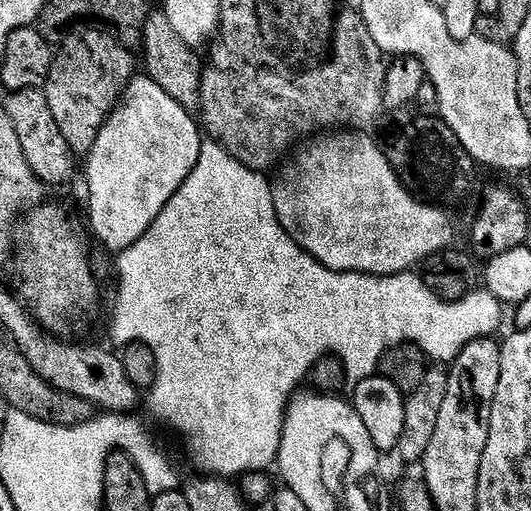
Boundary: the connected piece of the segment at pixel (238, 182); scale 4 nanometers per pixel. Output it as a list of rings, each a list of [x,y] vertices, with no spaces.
[[[205,140],[200,146],[198,163],[194,171],[182,183],[180,190],[170,199],[170,203],[160,212],[158,219],[130,248],[115,258],[116,269],[120,272],[120,286],[116,289],[116,306],[112,309],[112,333],[117,346],[123,347],[141,341],[154,351],[158,359],[158,379],[150,390],[148,405],[156,417],[161,417],[172,429],[188,436],[188,453],[204,475],[217,475],[225,479],[240,479],[245,473],[262,473],[277,464],[284,430],[284,416],[288,402],[301,388],[300,380],[311,374],[320,357],[329,354],[338,356],[346,367],[348,385],[355,387],[362,379],[377,376],[380,360],[387,349],[395,345],[411,343],[416,345],[433,362],[451,363],[471,341],[477,337],[492,337],[504,321],[505,306],[487,289],[480,287],[466,294],[460,301],[444,301],[427,285],[425,278],[415,272],[396,273],[393,277],[371,277],[369,273],[339,273],[318,263],[282,227],[274,211],[272,181],[263,172],[247,169],[242,162],[234,159],[224,150],[219,141]]]

